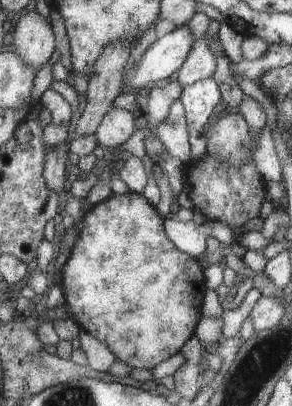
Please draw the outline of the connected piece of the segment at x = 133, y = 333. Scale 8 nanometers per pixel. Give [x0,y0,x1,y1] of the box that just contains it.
[60,191,204,370]

